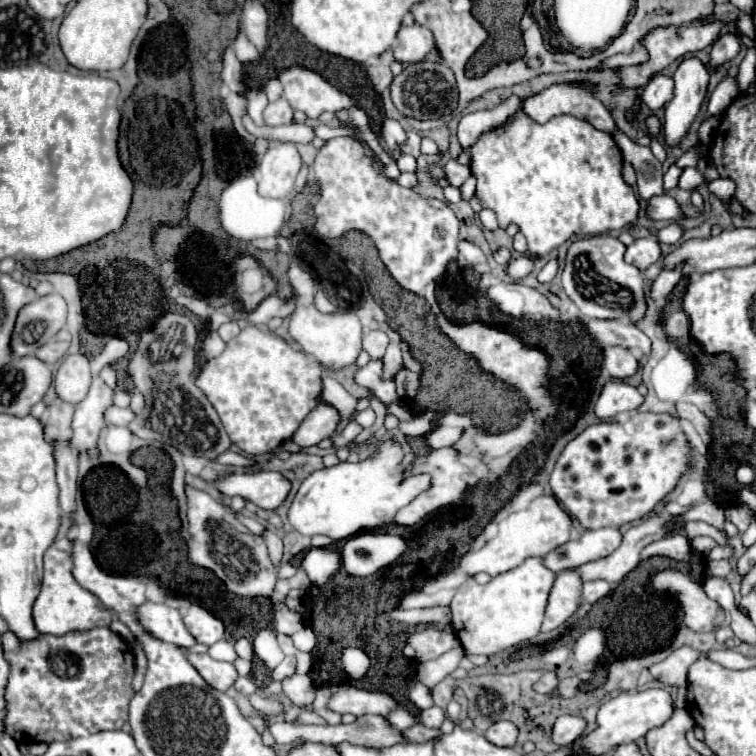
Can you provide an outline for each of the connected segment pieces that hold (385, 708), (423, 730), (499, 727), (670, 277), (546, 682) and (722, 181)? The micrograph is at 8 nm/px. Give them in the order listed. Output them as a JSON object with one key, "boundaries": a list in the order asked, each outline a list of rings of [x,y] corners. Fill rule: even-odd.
{"boundaries":[[[[341,685],[335,695],[331,695],[329,705],[331,711],[337,713],[353,713],[353,715],[389,715],[391,711],[399,709],[399,703],[389,695],[381,691],[365,691],[357,689],[353,685]]],[[[417,723],[417,725],[413,725],[411,729],[403,731],[403,735],[405,735],[409,741],[413,741],[413,743],[427,743],[427,741],[433,741],[433,739],[441,737],[441,731],[439,731],[439,729],[429,729],[429,727]]],[[[497,721],[497,723],[493,723],[493,725],[485,731],[485,737],[487,737],[493,745],[513,747],[513,745],[517,743],[519,729],[517,729],[517,725],[511,723],[511,721]]],[[[677,265],[677,267],[673,267],[673,269],[663,269],[661,273],[659,273],[659,277],[655,279],[655,283],[653,283],[653,289],[651,289],[651,299],[659,299],[659,297],[667,297],[671,291],[673,291],[673,287],[679,283],[679,279],[681,279],[681,265]]],[[[545,673],[537,683],[535,683],[535,691],[539,693],[553,693],[559,685],[559,679],[555,673]]],[[[719,177],[719,179],[715,179],[713,183],[709,183],[709,191],[711,191],[715,197],[719,197],[719,199],[733,197],[733,193],[735,193],[735,183],[733,183],[733,179],[729,179],[729,177]]]]}

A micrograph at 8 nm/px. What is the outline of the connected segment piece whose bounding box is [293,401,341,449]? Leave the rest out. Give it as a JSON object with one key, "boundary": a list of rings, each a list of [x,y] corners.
{"boundary":[[[321,401],[321,403],[305,417],[305,421],[301,423],[301,427],[299,427],[297,433],[293,435],[293,441],[295,441],[297,445],[301,445],[303,449],[309,447],[309,445],[317,445],[321,439],[333,435],[333,431],[337,429],[339,421],[341,421],[339,411],[337,411],[333,405]]]}

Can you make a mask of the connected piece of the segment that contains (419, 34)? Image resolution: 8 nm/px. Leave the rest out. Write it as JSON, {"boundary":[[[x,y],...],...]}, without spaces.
{"boundary":[[[413,23],[413,25],[403,25],[399,29],[397,45],[393,51],[399,63],[419,63],[433,49],[435,49],[433,33],[427,27]]]}

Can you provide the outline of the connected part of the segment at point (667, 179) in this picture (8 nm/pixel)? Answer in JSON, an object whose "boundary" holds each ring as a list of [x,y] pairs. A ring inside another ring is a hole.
{"boundary":[[[671,165],[663,176],[663,186],[665,190],[673,189],[677,187],[677,181],[679,181],[679,175],[681,175],[681,169]]]}

